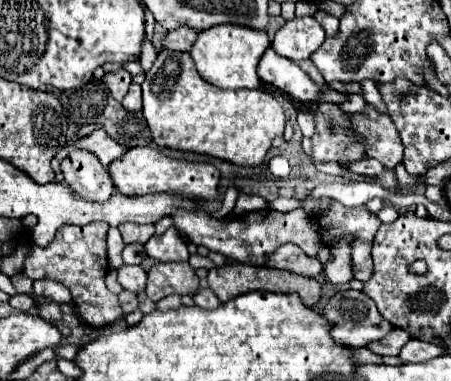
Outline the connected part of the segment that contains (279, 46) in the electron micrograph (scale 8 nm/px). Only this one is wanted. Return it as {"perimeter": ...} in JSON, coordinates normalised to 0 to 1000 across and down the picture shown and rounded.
{"perimeter":[[[674,42],[634,58],[612,84],[603,126],[652,163],[665,163],[687,152],[687,142],[714,121],[718,100],[718,73],[692,42]]]}

